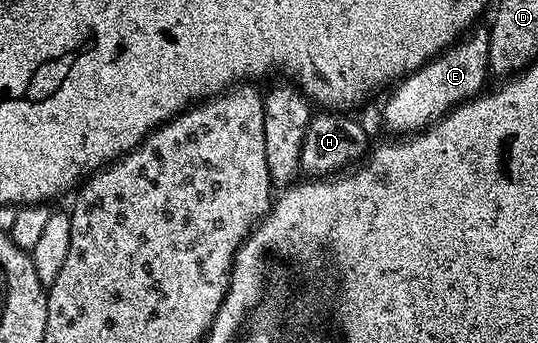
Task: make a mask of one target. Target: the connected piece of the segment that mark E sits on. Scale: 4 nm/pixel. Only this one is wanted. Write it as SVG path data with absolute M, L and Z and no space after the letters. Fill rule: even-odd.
M477 27L464 34L456 45L444 49L421 69L400 78L397 90L385 101L381 117L393 135L420 133L464 101L471 101L486 88L489 72L489 31ZM401 85L401 86L400 86ZM485 85L485 86L484 86Z

